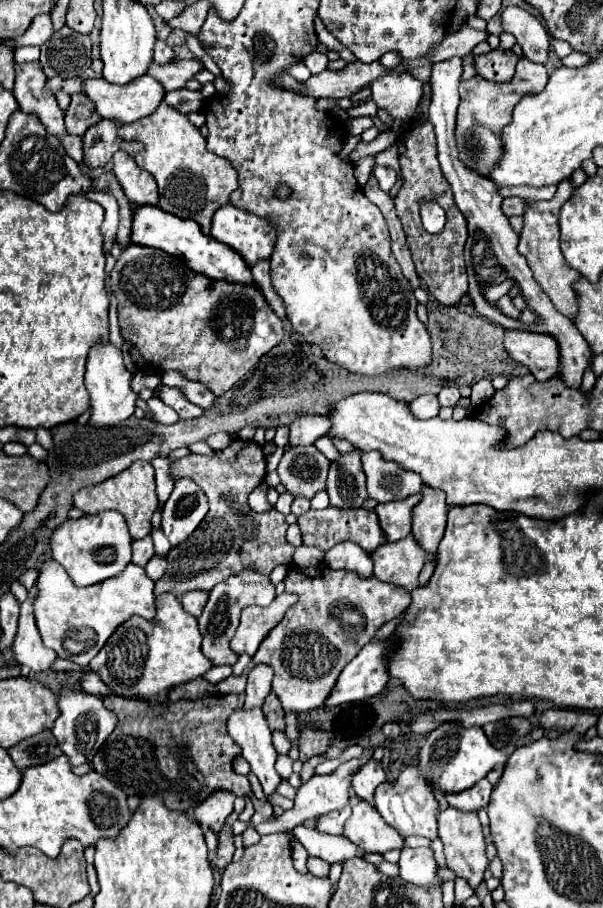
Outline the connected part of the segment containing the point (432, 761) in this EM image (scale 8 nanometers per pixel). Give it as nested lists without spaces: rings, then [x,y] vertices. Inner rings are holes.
[[[446,721],[444,725],[440,725],[432,733],[428,733],[426,741],[422,741],[418,759],[420,759],[418,765],[424,773],[424,777],[442,793],[464,791],[464,789],[472,787],[476,781],[484,779],[490,769],[506,763],[506,757],[490,745],[482,727],[464,729],[456,721]]]

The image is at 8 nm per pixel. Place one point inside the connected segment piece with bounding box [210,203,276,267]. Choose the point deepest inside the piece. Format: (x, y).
(253, 237)

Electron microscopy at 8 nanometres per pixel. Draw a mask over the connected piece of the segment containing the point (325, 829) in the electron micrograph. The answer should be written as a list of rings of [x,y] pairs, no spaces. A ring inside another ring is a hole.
[[[344,807],[342,811],[332,811],[326,815],[316,817],[314,829],[320,833],[330,833],[330,835],[344,835],[344,823],[350,817],[350,807]]]

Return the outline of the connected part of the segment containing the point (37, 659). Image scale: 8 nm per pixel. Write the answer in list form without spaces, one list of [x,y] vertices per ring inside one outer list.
[[[32,587],[28,593],[28,599],[22,603],[18,633],[16,633],[14,645],[12,645],[12,655],[20,665],[28,665],[32,671],[46,671],[52,667],[52,663],[56,659],[56,651],[44,647],[40,635],[36,633],[36,625],[32,621],[34,619],[34,613],[32,613],[34,593],[36,593],[36,589]]]

